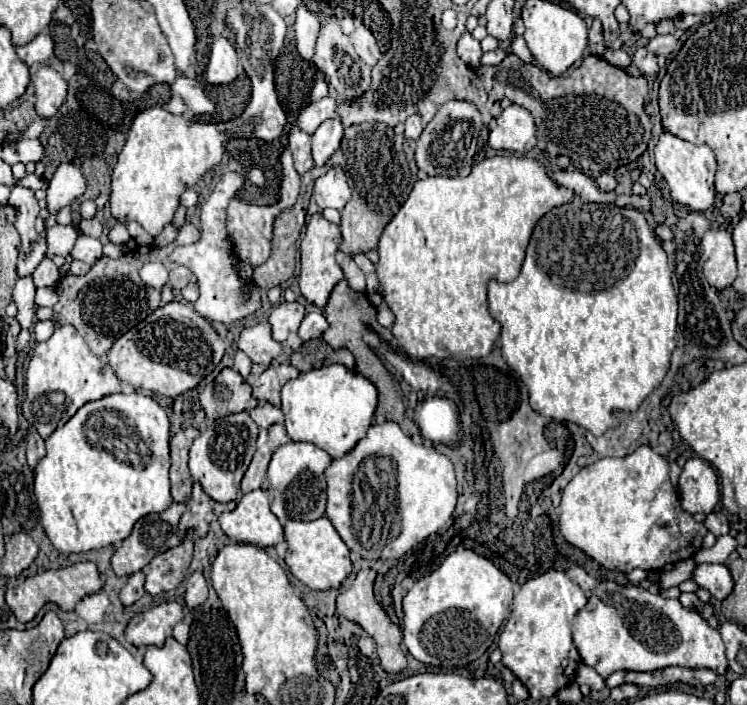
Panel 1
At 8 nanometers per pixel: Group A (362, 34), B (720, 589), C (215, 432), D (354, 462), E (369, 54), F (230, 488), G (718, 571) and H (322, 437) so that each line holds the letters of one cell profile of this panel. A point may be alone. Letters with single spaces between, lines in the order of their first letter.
A E
B G
C F
D
H

